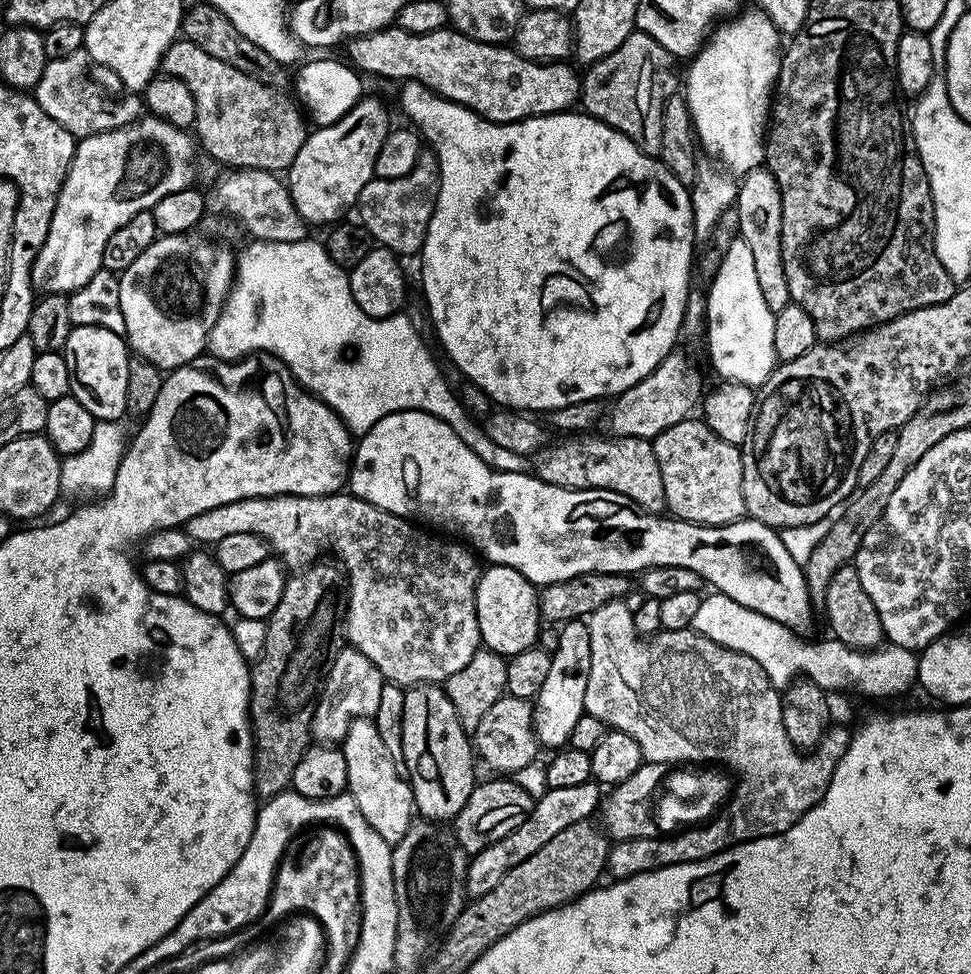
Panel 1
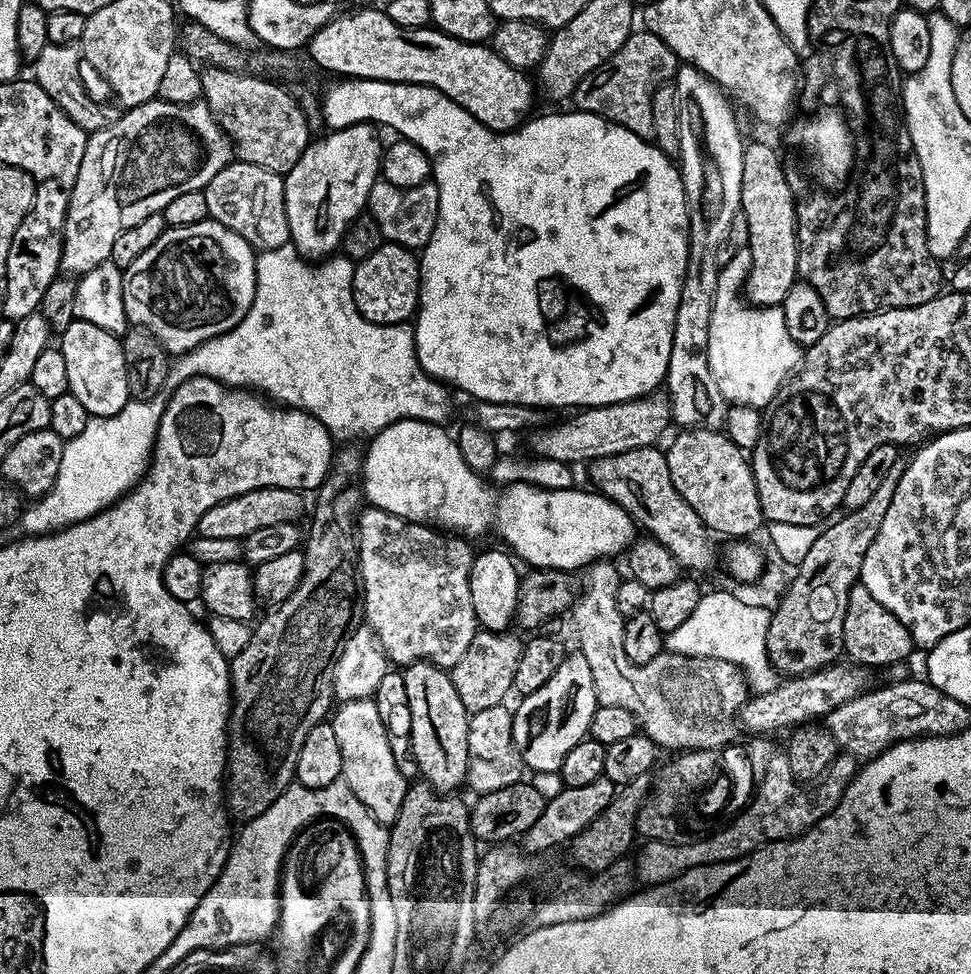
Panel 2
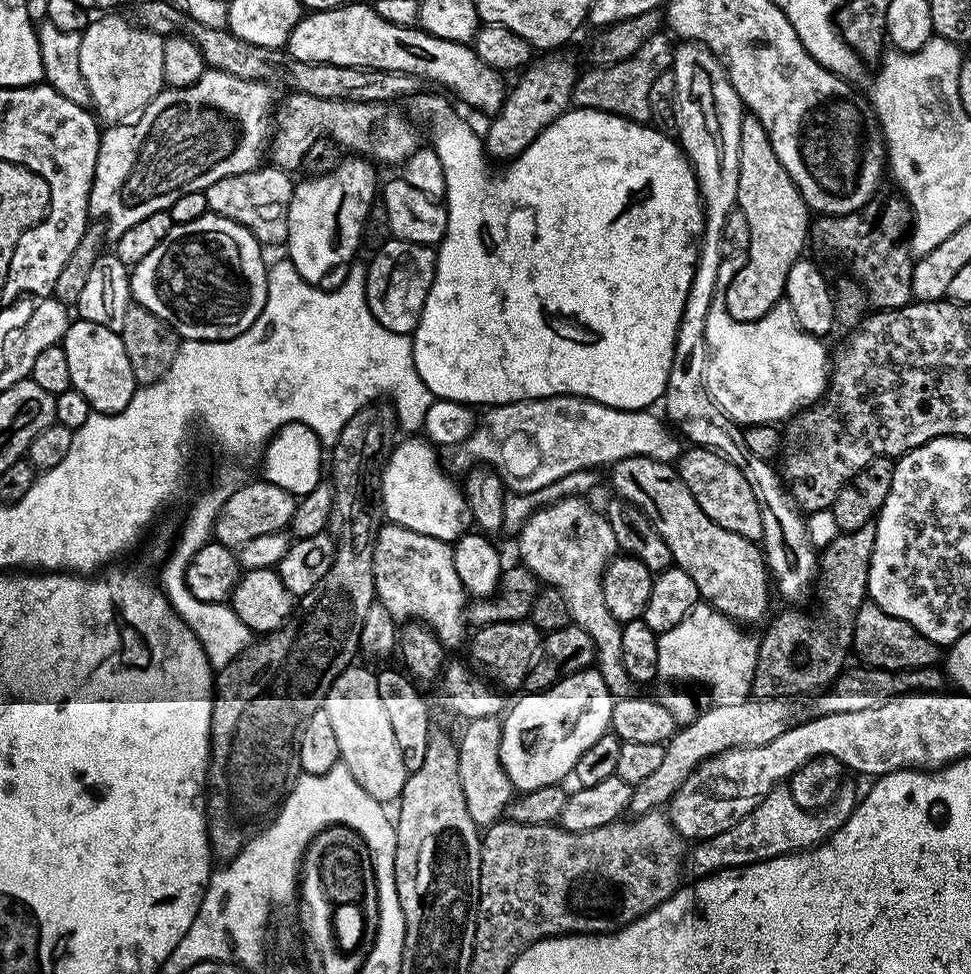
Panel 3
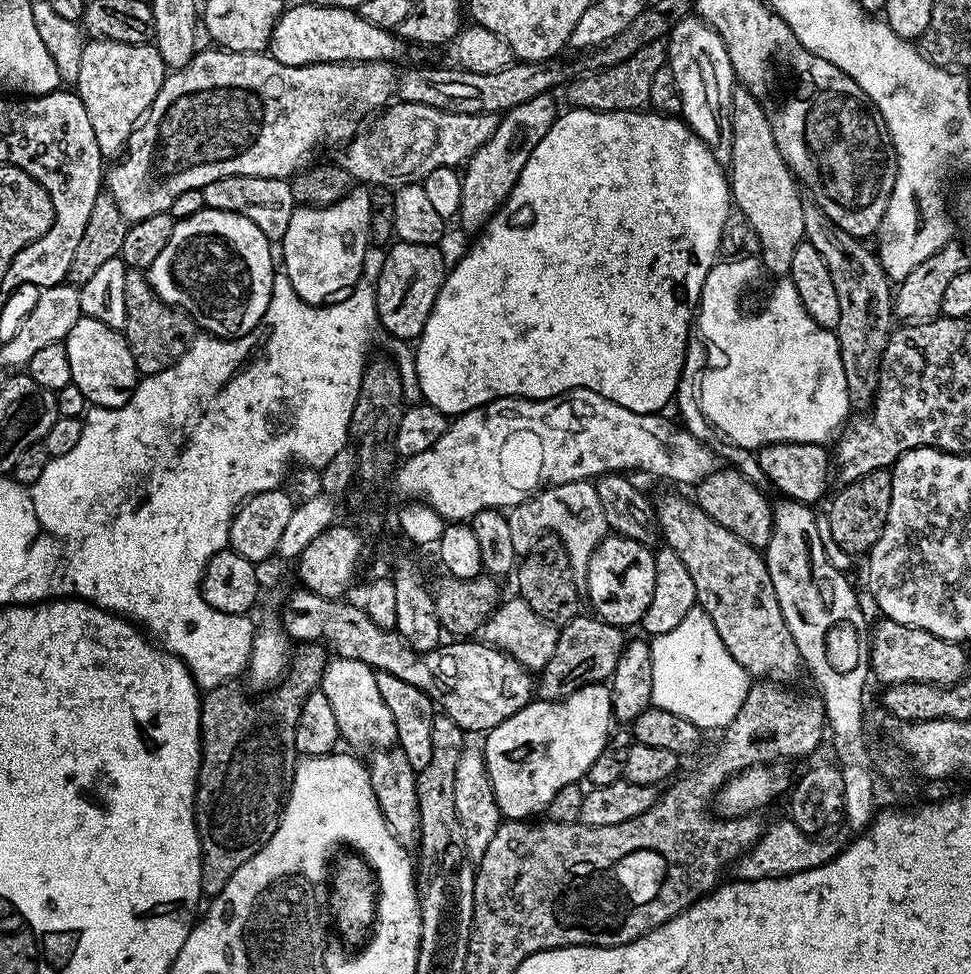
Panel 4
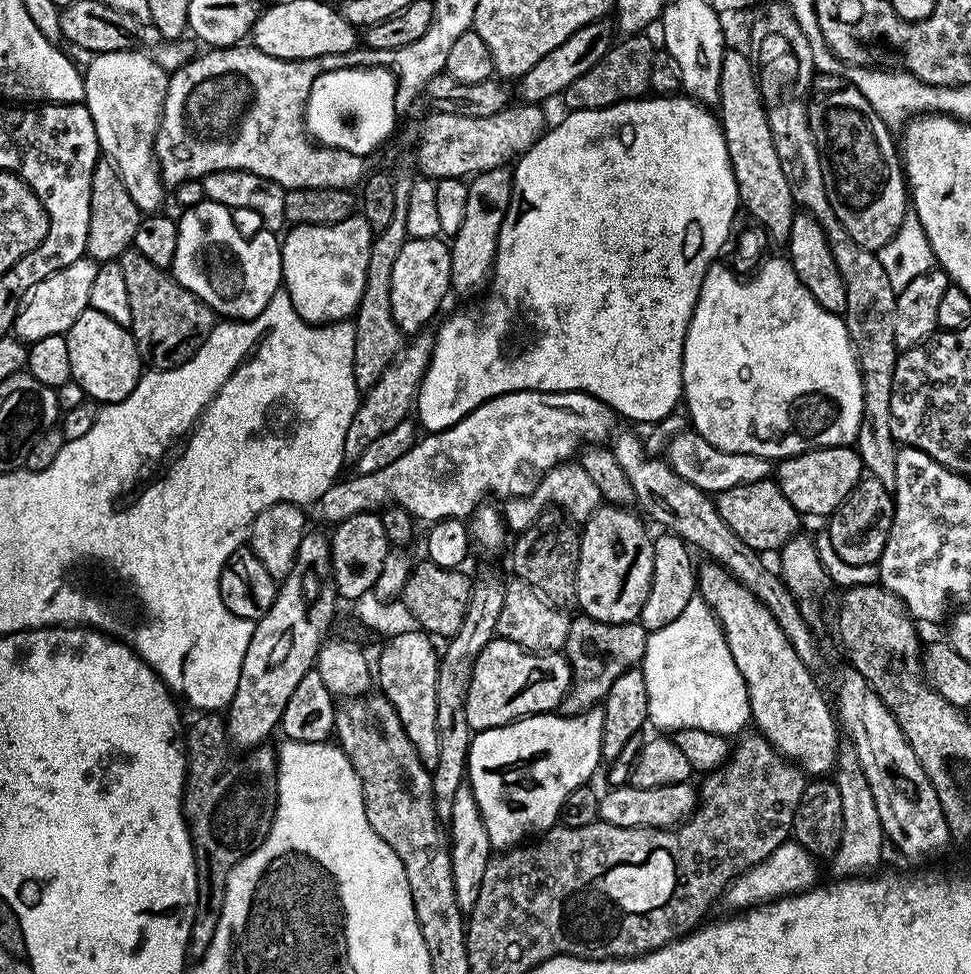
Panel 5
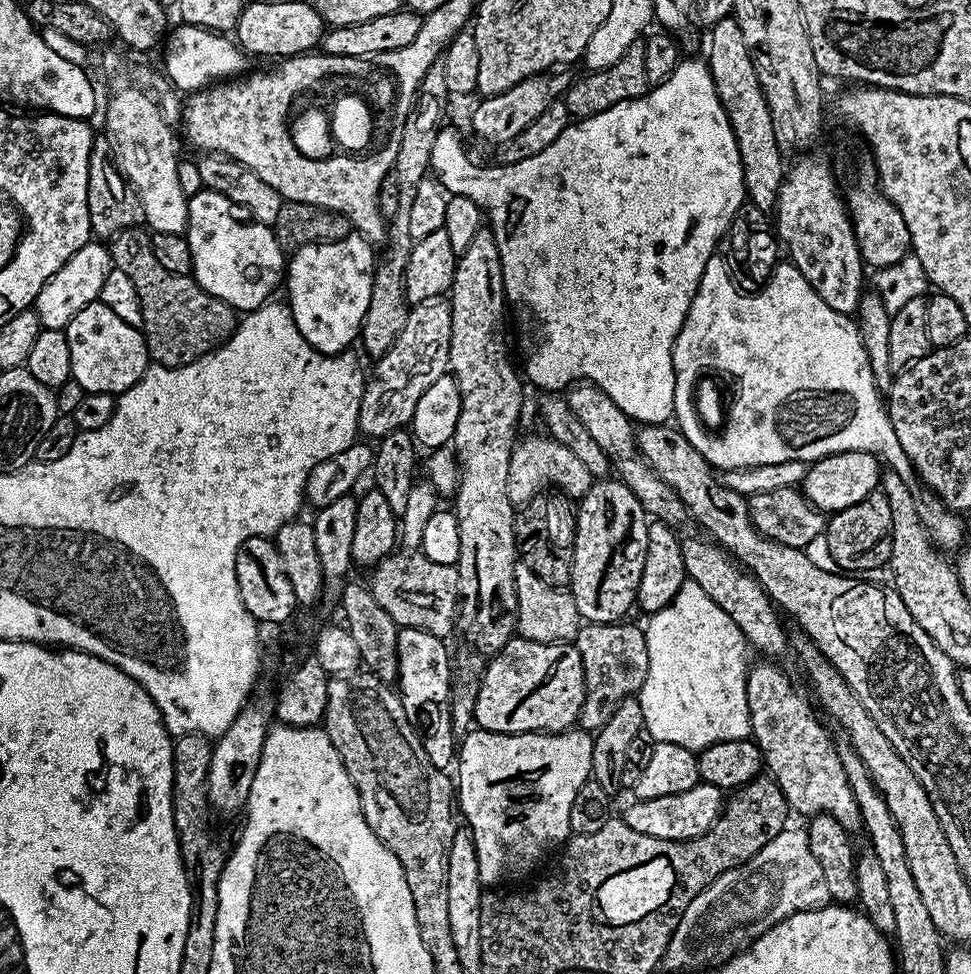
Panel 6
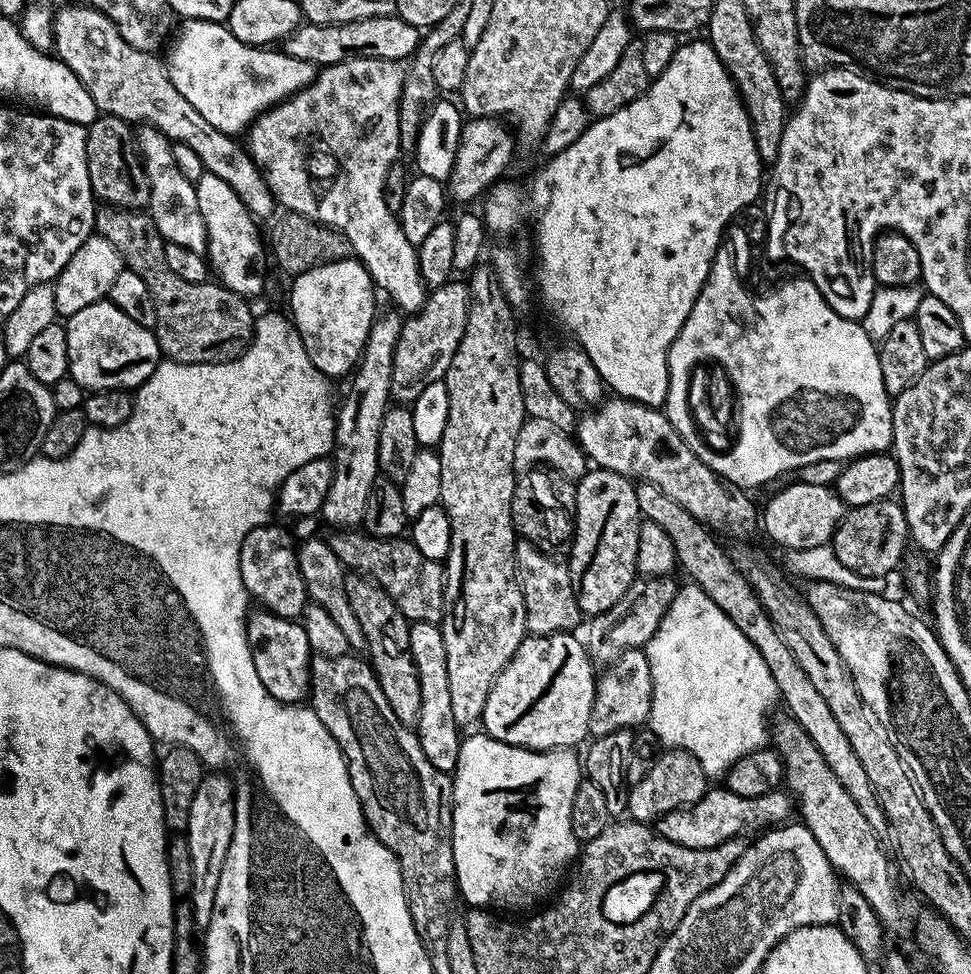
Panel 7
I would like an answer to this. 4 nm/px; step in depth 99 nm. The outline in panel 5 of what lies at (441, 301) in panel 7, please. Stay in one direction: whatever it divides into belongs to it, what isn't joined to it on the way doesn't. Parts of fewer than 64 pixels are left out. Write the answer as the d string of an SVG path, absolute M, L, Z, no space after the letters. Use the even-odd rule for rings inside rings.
M431 331L415 333L401 348L400 355L388 367L386 374L382 374L382 378L378 378L378 382L374 382L374 386L363 393L360 405L356 407L356 413L350 422L350 430L346 430L345 461L354 462L362 458L362 454L370 447L370 442L375 442L382 438L382 434L394 430L398 422L409 419L416 403L416 393L420 391L420 381L424 379L432 357L433 339Z

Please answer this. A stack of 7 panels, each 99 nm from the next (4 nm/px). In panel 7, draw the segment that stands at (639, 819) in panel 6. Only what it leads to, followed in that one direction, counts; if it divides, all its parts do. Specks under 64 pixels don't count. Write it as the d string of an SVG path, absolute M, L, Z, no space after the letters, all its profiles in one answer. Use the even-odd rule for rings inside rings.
M712 786L701 800L688 808L670 810L670 814L660 817L655 821L654 832L678 846L686 846L690 850L706 850L710 846L722 846L722 842L727 840L747 837L747 832L756 834L783 825L791 817L788 816L791 812L793 815L794 801L784 790L762 794L755 800L742 798L742 794L734 794L726 786Z

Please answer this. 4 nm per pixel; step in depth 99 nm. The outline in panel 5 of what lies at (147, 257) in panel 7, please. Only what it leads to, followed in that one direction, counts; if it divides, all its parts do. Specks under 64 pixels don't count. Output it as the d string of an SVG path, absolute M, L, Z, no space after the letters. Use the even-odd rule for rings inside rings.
M134 247L119 258L122 278L126 281L126 295L130 297L130 331L140 351L140 359L149 369L177 368L210 338L214 327L214 313L197 296L190 294L165 269L146 262Z

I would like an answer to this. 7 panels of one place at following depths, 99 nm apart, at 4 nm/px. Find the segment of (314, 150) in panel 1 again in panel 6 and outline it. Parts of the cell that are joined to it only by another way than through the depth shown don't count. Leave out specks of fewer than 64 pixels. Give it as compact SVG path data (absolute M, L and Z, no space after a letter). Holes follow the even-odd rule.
M353 230L341 240L303 244L291 253L286 264L286 303L302 338L306 338L314 350L327 356L339 356L357 343L362 318L370 304L374 271L372 248L365 236Z

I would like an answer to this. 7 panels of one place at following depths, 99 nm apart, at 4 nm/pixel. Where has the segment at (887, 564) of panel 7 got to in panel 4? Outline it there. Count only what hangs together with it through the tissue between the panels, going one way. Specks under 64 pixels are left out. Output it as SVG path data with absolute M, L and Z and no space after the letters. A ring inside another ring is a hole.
M879 468L870 474L862 474L854 482L843 485L841 492L832 500L826 509L829 518L831 537L853 558L863 557L872 551L878 542L882 530L886 526L886 514L890 514L890 498L892 497L892 473L889 469Z

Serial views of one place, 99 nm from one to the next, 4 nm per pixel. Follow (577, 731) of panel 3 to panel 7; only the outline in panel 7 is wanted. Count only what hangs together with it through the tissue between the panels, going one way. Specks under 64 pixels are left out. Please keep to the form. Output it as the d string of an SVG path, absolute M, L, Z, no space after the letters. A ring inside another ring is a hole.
M487 734L479 735L461 739L458 766L452 776L452 849L458 896L468 903L469 909L531 909L561 887L570 865L577 859L578 842L570 826L570 806L574 806L574 790L578 790L582 779L582 760L566 748L535 752L498 742Z

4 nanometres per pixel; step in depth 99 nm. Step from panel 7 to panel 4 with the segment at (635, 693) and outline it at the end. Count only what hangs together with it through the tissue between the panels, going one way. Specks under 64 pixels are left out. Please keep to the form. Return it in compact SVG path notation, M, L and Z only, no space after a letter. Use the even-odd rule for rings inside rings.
M581 614L560 628L558 646L550 662L538 673L538 696L542 700L561 700L587 684L603 684L614 674L626 643L619 627L610 625L595 614Z

